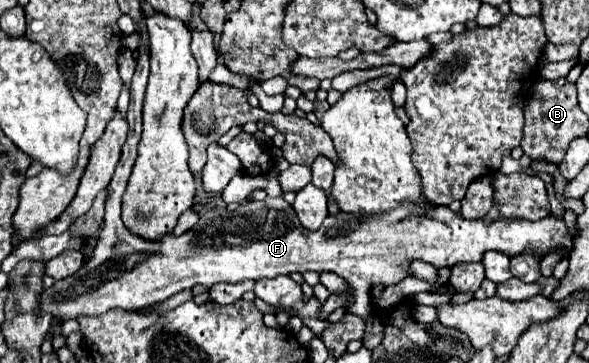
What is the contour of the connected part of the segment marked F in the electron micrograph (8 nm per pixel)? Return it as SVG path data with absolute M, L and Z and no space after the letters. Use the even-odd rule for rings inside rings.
M145 16L139 26L139 56L137 68L131 80L131 102L127 110L129 134L123 144L121 160L109 184L109 198L105 204L105 224L95 244L93 256L77 270L77 274L57 280L51 288L45 288L39 296L39 312L51 314L55 320L77 320L79 316L101 316L113 308L141 310L167 300L169 296L191 290L201 284L211 288L219 282L237 284L243 280L275 278L291 272L335 272L353 288L353 306L347 312L367 320L373 309L370 289L373 285L397 284L409 274L411 260L425 260L435 268L455 266L457 262L481 262L487 250L497 250L507 256L521 254L527 246L533 246L541 256L549 250L567 246L573 248L565 222L547 216L537 222L519 220L505 222L503 218L485 224L483 220L465 220L451 212L447 206L423 212L411 204L403 204L397 210L381 214L377 218L365 214L339 212L327 216L319 230L311 232L301 226L293 208L283 198L265 198L263 202L243 202L235 212L225 208L213 208L205 212L193 230L173 236L165 234L159 240L145 240L131 234L121 220L121 198L137 158L137 144L143 130L141 110L145 98L145 86L149 78L149 34Z

